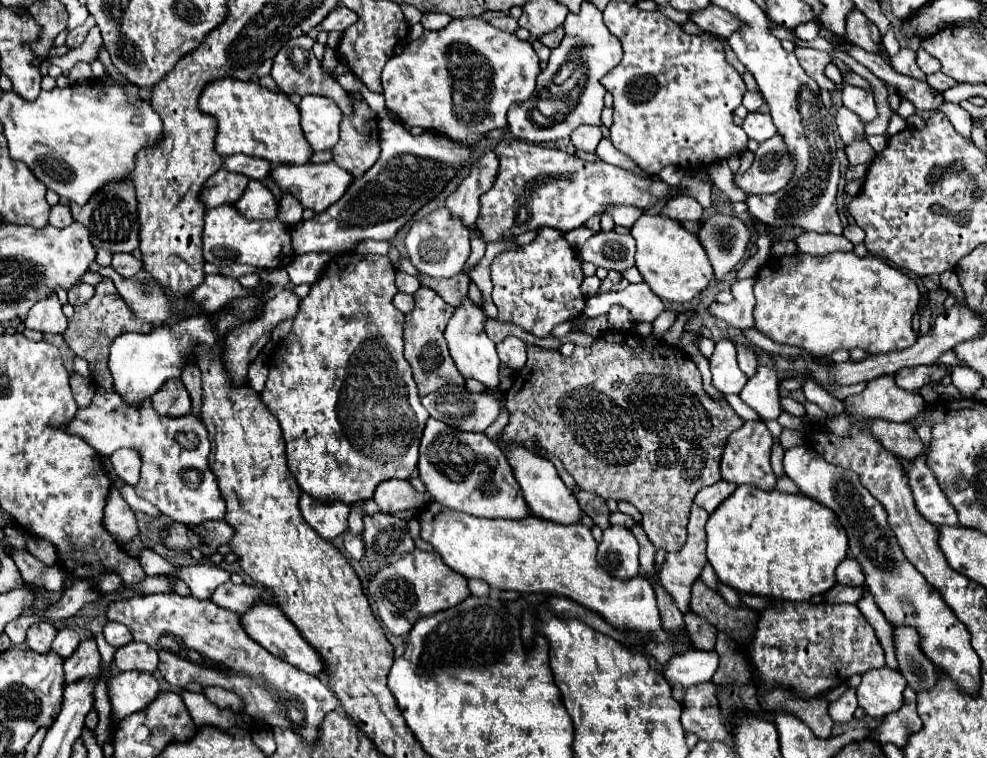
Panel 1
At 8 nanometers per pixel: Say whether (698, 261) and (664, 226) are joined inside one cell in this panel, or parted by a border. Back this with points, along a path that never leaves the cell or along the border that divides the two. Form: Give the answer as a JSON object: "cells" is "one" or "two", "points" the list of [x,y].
{"cells":"one","points":[[672,252]]}

